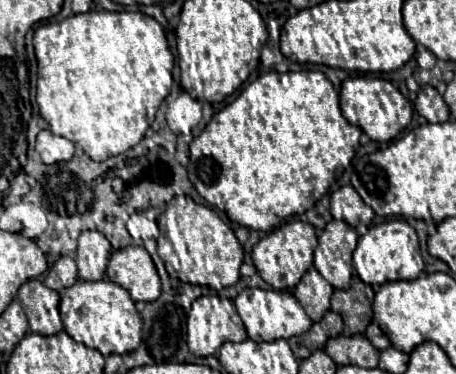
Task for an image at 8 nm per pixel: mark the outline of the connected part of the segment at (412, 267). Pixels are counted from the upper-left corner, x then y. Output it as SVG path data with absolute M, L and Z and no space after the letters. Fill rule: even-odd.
M401 218L375 224L363 234L353 252L353 268L365 284L385 284L393 280L415 280L423 272L419 240L415 230Z

